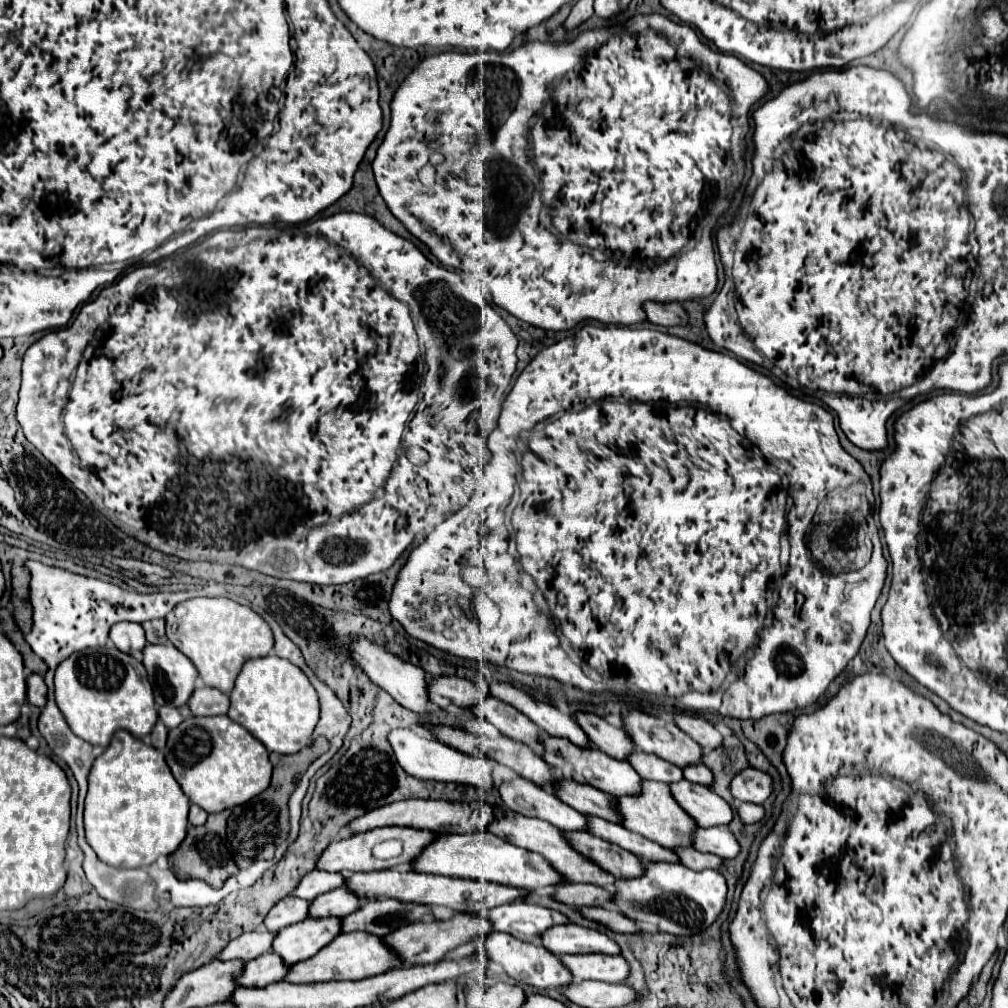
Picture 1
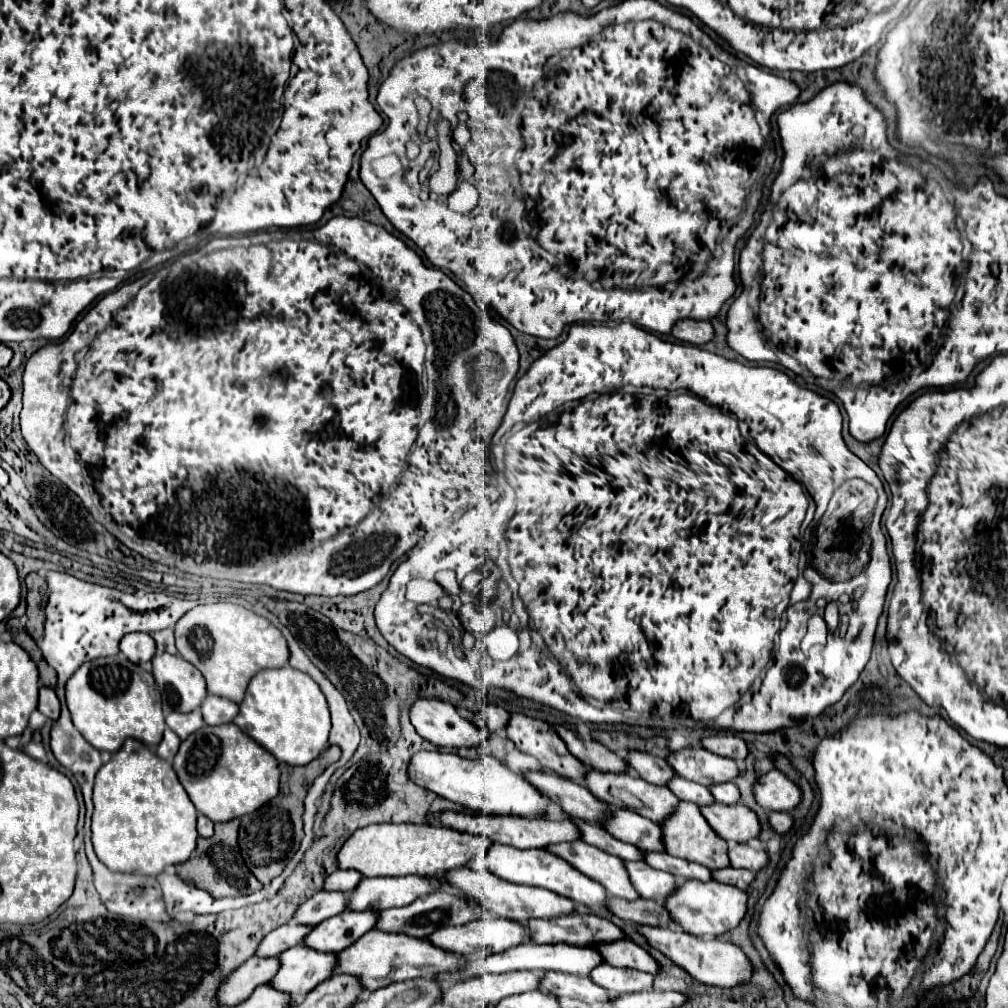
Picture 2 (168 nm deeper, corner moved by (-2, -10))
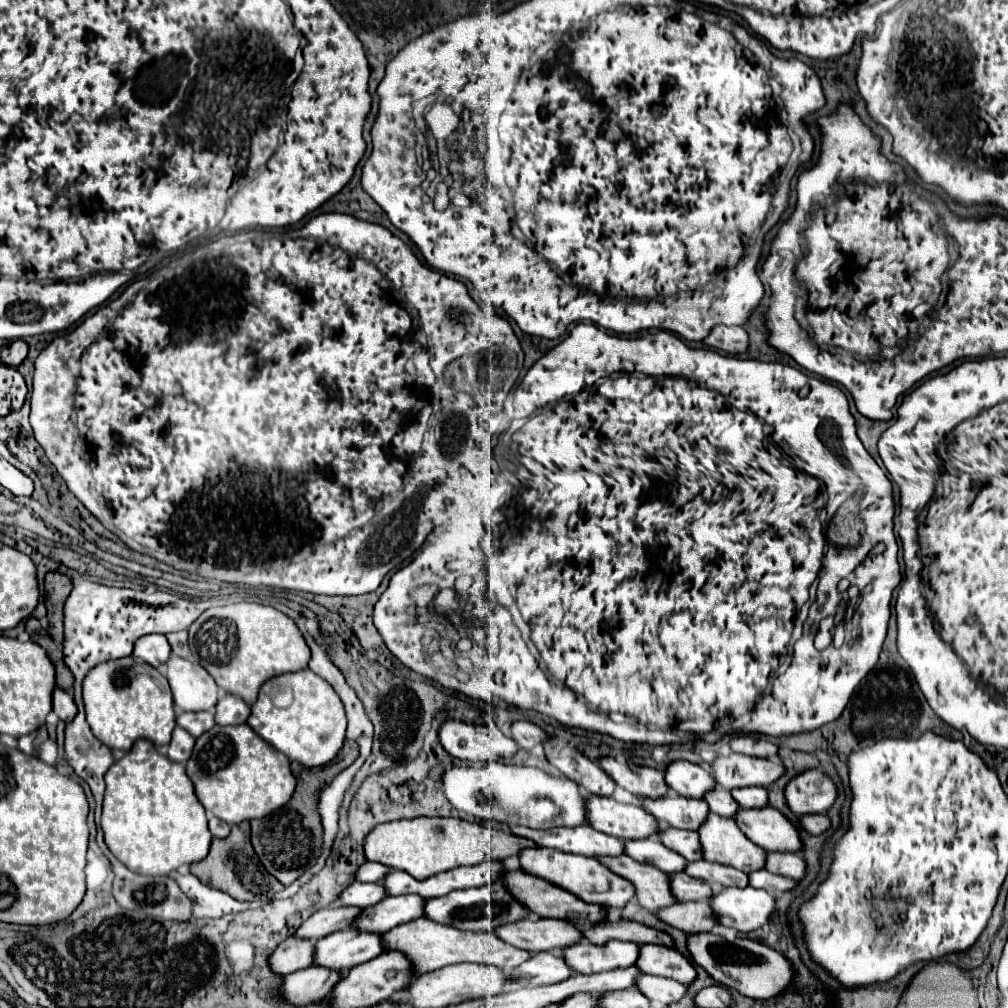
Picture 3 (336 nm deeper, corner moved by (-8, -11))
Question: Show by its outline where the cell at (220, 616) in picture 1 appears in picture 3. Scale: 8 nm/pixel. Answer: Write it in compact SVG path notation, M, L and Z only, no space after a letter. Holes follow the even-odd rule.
M234 603L204 611L188 631L192 659L200 663L220 689L252 705L264 681L308 667L310 647L294 619L258 603Z

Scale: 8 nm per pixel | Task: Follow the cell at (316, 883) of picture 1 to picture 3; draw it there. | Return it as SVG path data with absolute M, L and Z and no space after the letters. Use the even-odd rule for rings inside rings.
M366 861L360 869L358 869L358 875L356 879L358 881L374 881L374 883L382 883L388 875L390 867L382 865L382 863L372 863L372 861Z

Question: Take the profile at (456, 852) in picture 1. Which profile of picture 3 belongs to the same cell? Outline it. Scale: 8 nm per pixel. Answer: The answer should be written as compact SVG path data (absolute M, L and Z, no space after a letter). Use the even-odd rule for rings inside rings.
M534 847L530 851L522 851L520 867L522 871L530 871L532 875L550 879L550 883L558 883L558 887L566 887L566 891L572 891L580 899L586 899L586 903L606 903L606 907L610 909L622 909L636 895L636 889L630 881L612 873L608 867L598 865L598 859L584 855L566 855L564 851Z

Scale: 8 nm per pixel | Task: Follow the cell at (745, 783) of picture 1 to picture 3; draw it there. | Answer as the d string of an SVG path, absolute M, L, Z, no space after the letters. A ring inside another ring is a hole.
M808 769L786 787L786 801L798 815L826 813L838 797L836 783L822 769Z

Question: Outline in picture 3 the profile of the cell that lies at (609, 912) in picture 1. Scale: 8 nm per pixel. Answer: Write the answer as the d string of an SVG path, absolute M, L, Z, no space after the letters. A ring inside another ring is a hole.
M694 933L688 935L688 949L694 963L704 967L716 981L752 999L774 999L788 991L794 983L792 963L782 953L770 949L760 941L752 941L746 937L726 941L724 937L718 937L714 933Z

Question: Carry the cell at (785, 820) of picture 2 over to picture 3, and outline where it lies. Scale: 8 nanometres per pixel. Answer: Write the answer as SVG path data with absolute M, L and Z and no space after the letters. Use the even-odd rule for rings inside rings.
M822 813L820 815L802 815L800 823L808 833L814 833L814 835L820 835L830 827L828 815L822 815Z

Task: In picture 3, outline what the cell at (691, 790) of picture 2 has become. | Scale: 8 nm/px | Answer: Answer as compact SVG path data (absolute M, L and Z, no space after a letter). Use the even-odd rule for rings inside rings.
M714 789L710 791L710 795L706 795L704 799L710 805L712 813L718 813L722 817L734 817L742 807L734 801L734 797L730 795L730 791L724 789Z

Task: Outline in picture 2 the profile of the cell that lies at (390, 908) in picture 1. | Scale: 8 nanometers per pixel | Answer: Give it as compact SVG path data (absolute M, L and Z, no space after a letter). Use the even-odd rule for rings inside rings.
M438 890L438 892L416 898L408 906L378 912L378 920L376 920L374 930L406 934L412 938L426 938L428 934L436 932L442 926L448 926L448 924L458 926L458 924L466 924L470 920L474 920L474 914L472 914L472 906L468 906L468 902L460 902L460 898L456 898L456 894L448 894L448 890Z

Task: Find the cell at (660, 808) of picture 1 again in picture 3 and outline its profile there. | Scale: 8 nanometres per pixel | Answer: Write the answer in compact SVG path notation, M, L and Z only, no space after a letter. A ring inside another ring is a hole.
M710 813L710 819L706 819L698 831L706 861L730 865L746 873L764 869L768 851L752 843L740 831L736 819L724 819L716 813Z

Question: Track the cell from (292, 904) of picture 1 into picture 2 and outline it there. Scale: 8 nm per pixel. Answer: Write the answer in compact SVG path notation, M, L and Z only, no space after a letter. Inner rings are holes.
M318 892L312 898L308 898L304 904L298 906L294 912L294 920L304 926L316 926L324 922L326 918L332 918L340 912L344 912L344 902L348 900L348 894L328 894Z

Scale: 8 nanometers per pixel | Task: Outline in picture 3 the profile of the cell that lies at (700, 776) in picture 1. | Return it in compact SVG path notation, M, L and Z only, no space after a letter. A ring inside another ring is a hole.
M742 787L732 791L734 799L742 809L760 809L768 805L768 789L766 787Z

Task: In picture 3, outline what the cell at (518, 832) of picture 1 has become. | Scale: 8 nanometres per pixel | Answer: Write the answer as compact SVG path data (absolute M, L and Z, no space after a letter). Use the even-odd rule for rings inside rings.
M628 855L606 857L606 859L598 859L598 861L602 865L606 865L610 871L614 871L614 873L622 875L624 879L630 879L630 883L634 883L636 899L644 909L656 913L662 907L676 903L676 899L670 891L668 875L658 871L656 867L638 863Z

